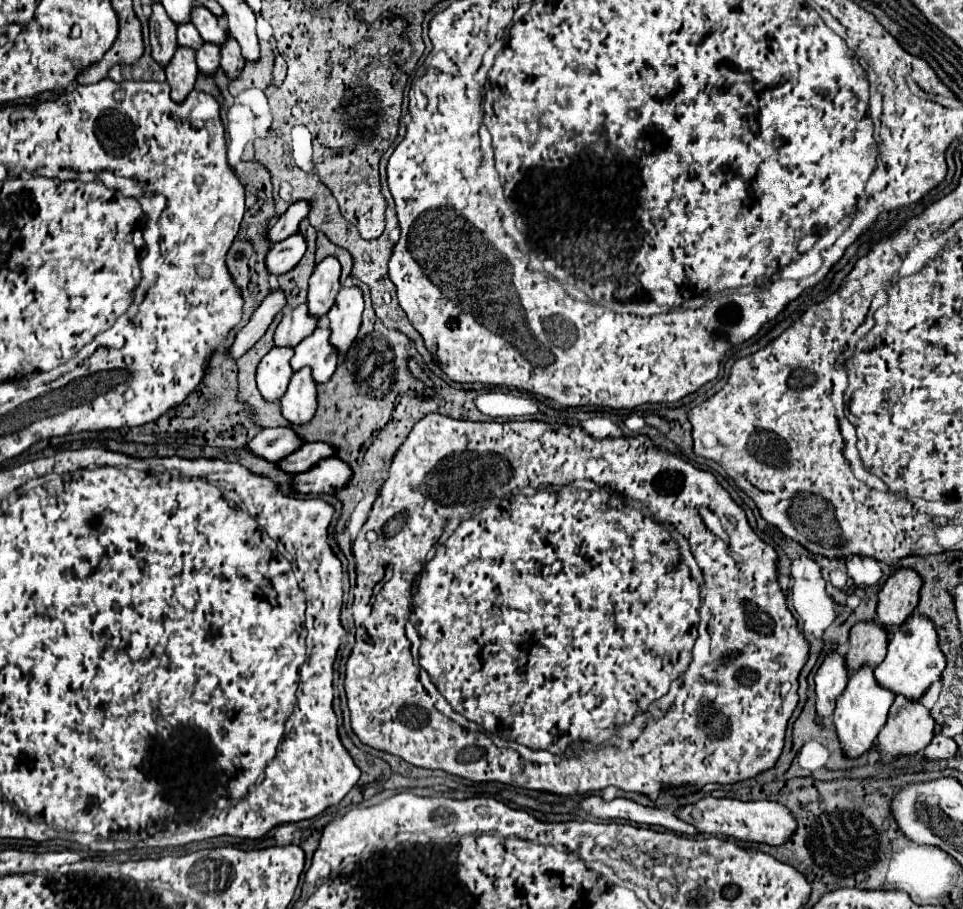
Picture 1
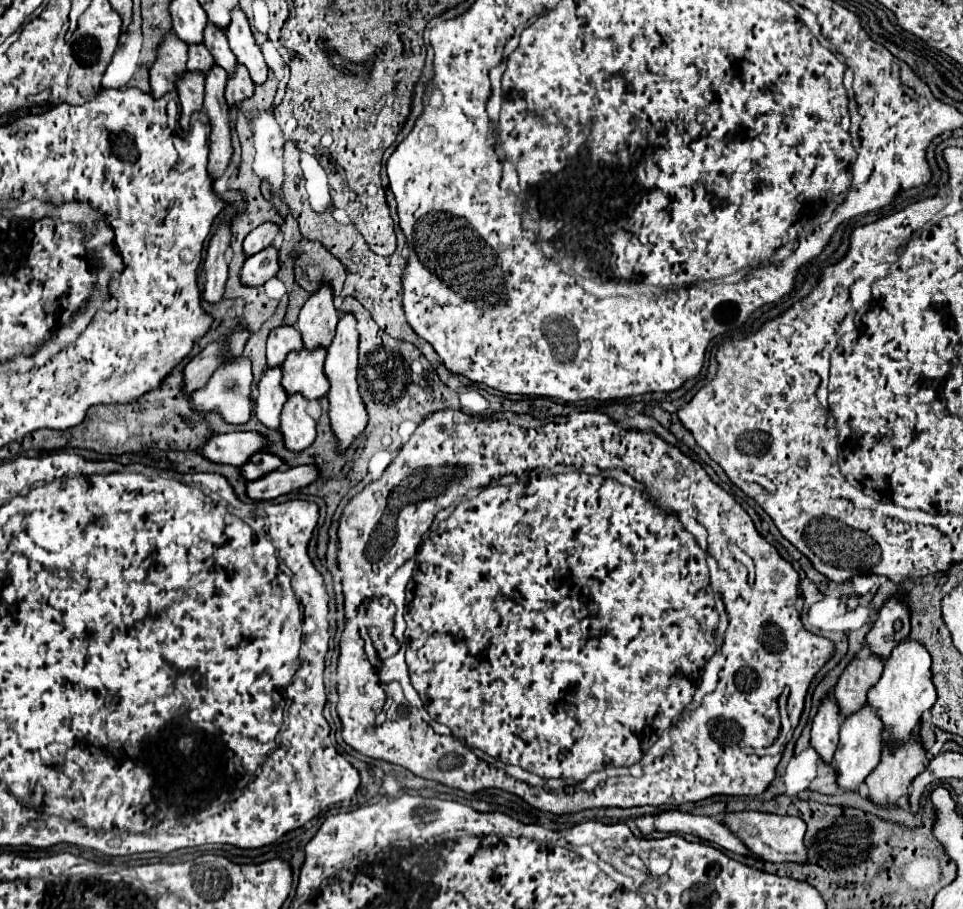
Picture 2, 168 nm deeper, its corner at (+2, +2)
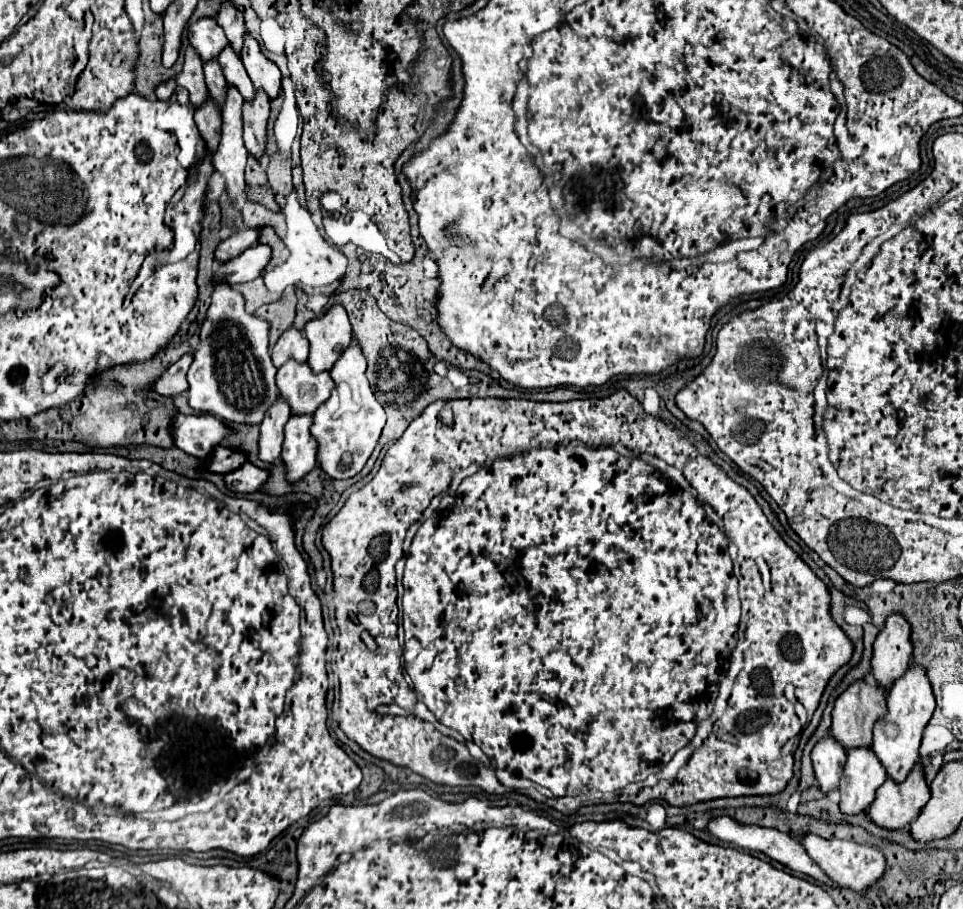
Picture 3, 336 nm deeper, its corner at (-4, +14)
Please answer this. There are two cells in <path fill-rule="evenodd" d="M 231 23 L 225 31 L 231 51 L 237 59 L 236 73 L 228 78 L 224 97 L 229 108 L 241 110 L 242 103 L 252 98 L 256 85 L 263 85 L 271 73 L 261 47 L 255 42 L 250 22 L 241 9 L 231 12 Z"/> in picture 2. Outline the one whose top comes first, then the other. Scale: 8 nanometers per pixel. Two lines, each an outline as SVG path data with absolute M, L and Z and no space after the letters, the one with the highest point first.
M241 9L231 12L231 23L225 31L231 51L235 54L237 63L245 66L255 85L263 85L271 73L265 63L261 47L255 42L250 22Z
M237 63L236 73L228 78L224 91L224 97L229 108L241 110L242 103L254 96L255 87L256 85L252 82L245 66Z

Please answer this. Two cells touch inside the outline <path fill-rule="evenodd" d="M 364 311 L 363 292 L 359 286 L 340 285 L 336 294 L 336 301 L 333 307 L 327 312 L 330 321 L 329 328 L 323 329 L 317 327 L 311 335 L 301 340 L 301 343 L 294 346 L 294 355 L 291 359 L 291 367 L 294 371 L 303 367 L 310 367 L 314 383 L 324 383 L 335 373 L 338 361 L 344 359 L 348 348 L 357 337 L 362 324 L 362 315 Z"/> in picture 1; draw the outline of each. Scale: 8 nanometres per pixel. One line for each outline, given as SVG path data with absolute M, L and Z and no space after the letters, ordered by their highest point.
M340 285L333 307L327 312L330 321L330 344L344 359L348 348L357 337L364 311L363 292L359 286Z
M317 327L311 335L294 346L290 364L294 371L310 367L314 383L324 383L335 373L338 361L338 351L330 344L330 328Z

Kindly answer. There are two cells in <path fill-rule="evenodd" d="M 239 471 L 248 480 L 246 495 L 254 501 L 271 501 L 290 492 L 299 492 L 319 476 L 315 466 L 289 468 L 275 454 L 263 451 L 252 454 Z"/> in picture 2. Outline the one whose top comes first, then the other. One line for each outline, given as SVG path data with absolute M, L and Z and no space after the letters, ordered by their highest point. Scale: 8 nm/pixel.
M260 451L252 454L249 461L239 467L239 471L245 480L252 481L262 478L268 472L281 469L282 466L284 462L278 456Z
M282 466L281 469L268 472L262 478L247 481L246 495L254 501L271 501L278 496L299 492L304 486L314 482L319 476L315 466L296 466L289 468Z

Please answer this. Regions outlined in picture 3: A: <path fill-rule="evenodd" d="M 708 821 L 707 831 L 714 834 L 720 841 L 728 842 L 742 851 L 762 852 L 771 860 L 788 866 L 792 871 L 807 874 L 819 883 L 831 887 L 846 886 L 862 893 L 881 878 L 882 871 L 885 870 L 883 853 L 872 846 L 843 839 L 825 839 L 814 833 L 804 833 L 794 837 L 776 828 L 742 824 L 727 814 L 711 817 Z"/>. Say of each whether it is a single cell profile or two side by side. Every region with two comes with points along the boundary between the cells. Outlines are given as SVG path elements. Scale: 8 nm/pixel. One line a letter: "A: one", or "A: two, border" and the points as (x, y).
A: two, border (796, 837), (799, 845), (812, 861), (839, 885)

